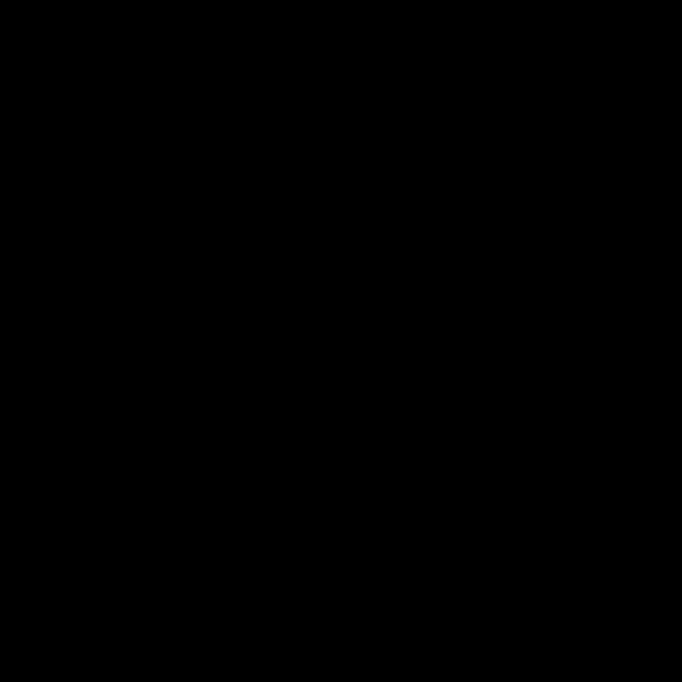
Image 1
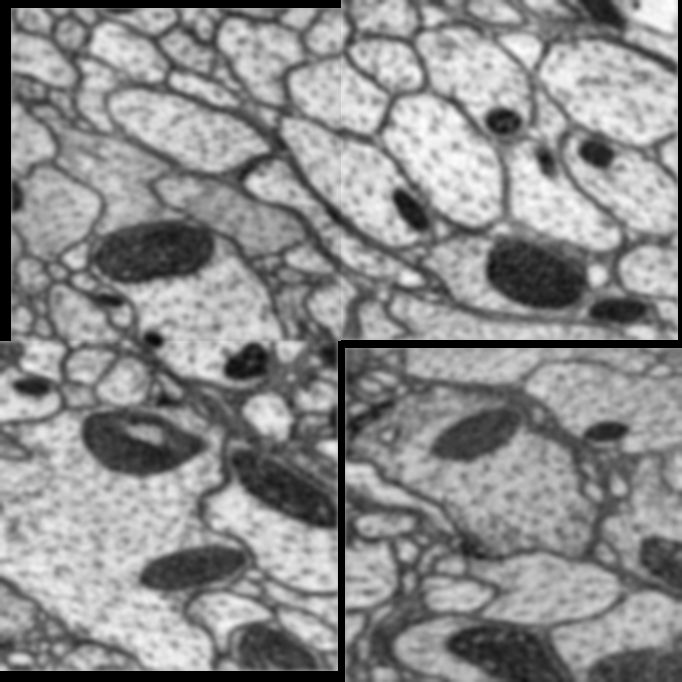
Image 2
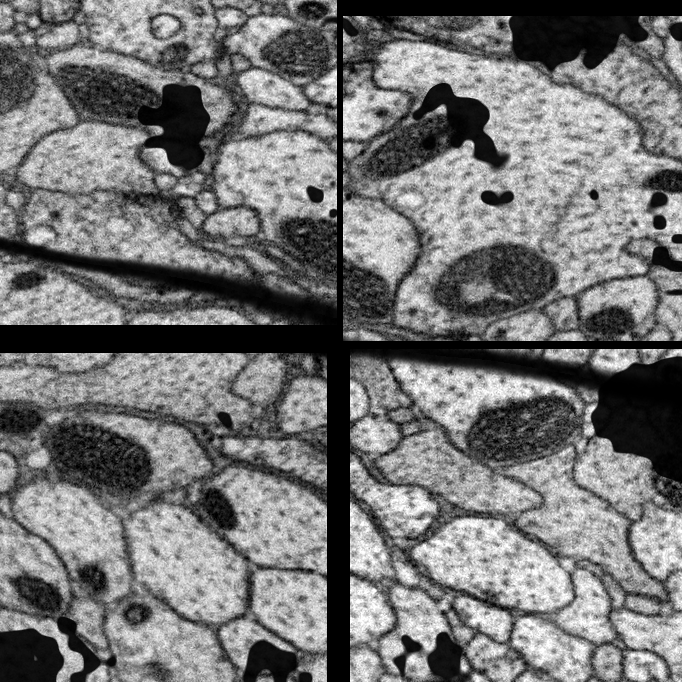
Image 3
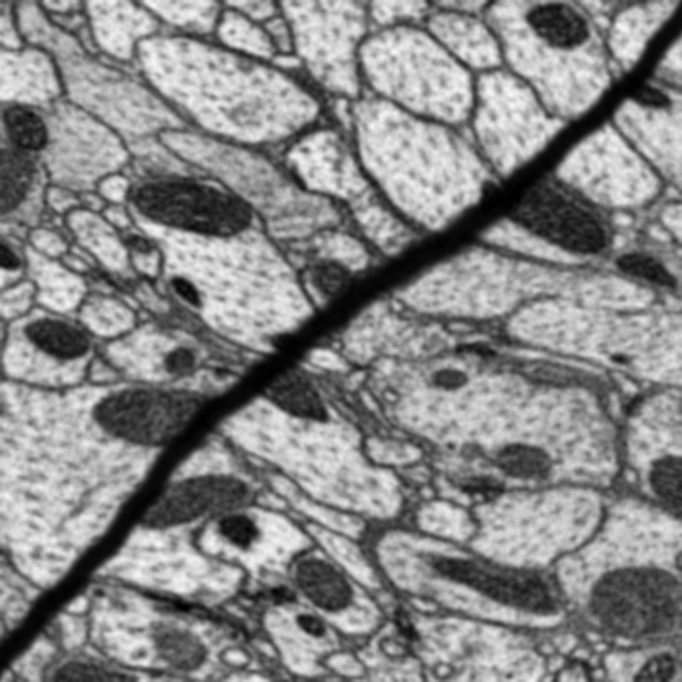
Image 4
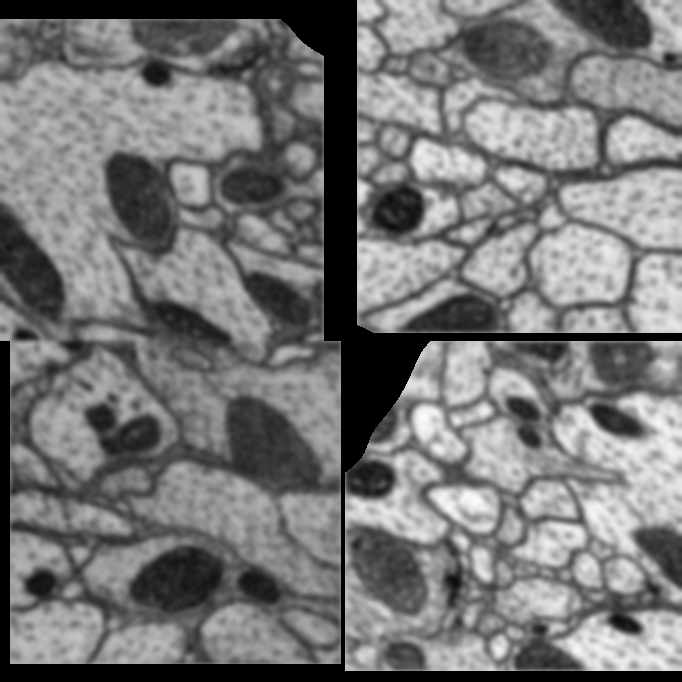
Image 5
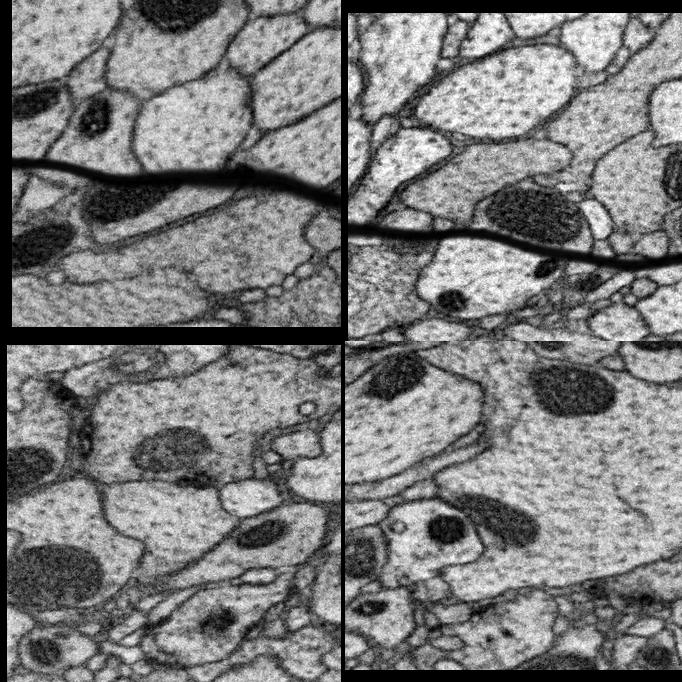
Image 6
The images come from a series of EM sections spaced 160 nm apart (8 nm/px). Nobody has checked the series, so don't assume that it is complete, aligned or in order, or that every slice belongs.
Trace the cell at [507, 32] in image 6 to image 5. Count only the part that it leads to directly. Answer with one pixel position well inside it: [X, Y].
[527, 186]

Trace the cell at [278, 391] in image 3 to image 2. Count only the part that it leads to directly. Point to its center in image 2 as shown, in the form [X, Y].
[373, 327]

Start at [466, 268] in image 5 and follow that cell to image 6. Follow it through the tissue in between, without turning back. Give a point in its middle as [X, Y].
[401, 51]

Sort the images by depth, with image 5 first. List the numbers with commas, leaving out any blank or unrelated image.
5, 2, 3, 4, 6

